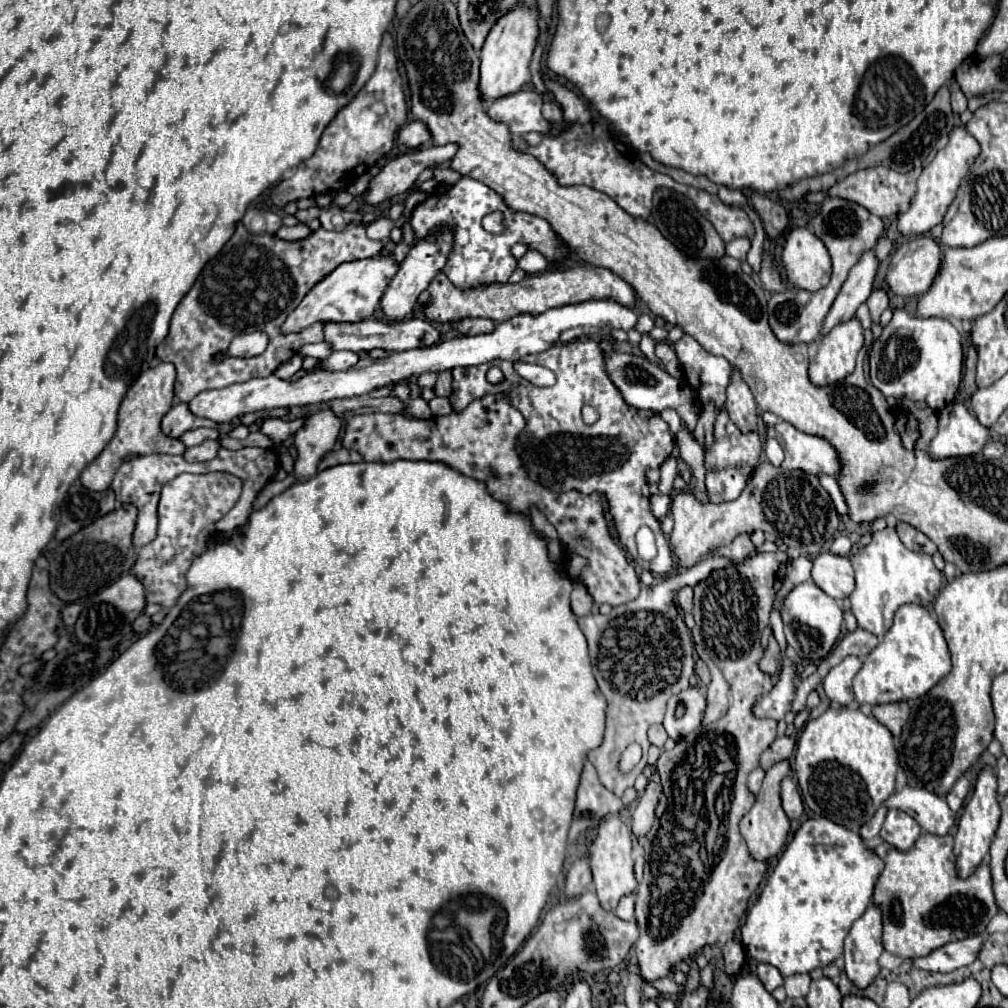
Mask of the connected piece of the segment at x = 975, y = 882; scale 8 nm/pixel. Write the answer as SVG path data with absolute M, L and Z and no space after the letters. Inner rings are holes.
M923 833L907 851L899 851L889 843L881 843L871 851L885 863L875 885L873 903L879 905L883 913L883 947L893 955L903 959L925 957L945 943L985 933L989 909L991 919L999 913L987 863L981 863L967 879L957 877L951 835L939 837Z

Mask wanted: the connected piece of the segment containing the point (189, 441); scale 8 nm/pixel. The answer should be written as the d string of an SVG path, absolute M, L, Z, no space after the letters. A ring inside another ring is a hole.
M201 427L201 429L191 429L191 431L183 433L183 437L179 437L179 439L181 439L181 443L185 443L187 447L193 447L193 445L199 445L199 443L203 443L203 441L209 439L209 429L205 429L205 427Z

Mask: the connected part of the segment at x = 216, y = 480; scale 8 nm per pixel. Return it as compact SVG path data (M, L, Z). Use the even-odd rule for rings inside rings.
M183 473L163 487L157 537L151 543L139 547L137 561L133 565L133 575L143 581L147 603L157 603L165 609L175 605L187 587L185 573L189 565L205 551L207 543L215 535L215 521L237 503L241 487L243 481L239 481L239 477L231 477L231 473Z

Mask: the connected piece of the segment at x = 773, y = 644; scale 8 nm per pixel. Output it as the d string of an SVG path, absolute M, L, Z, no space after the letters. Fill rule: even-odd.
M775 637L769 639L769 647L765 649L765 655L763 655L759 667L763 669L763 673L767 673L771 677L779 677L779 673L783 669L783 657L781 657L781 649L779 649Z

